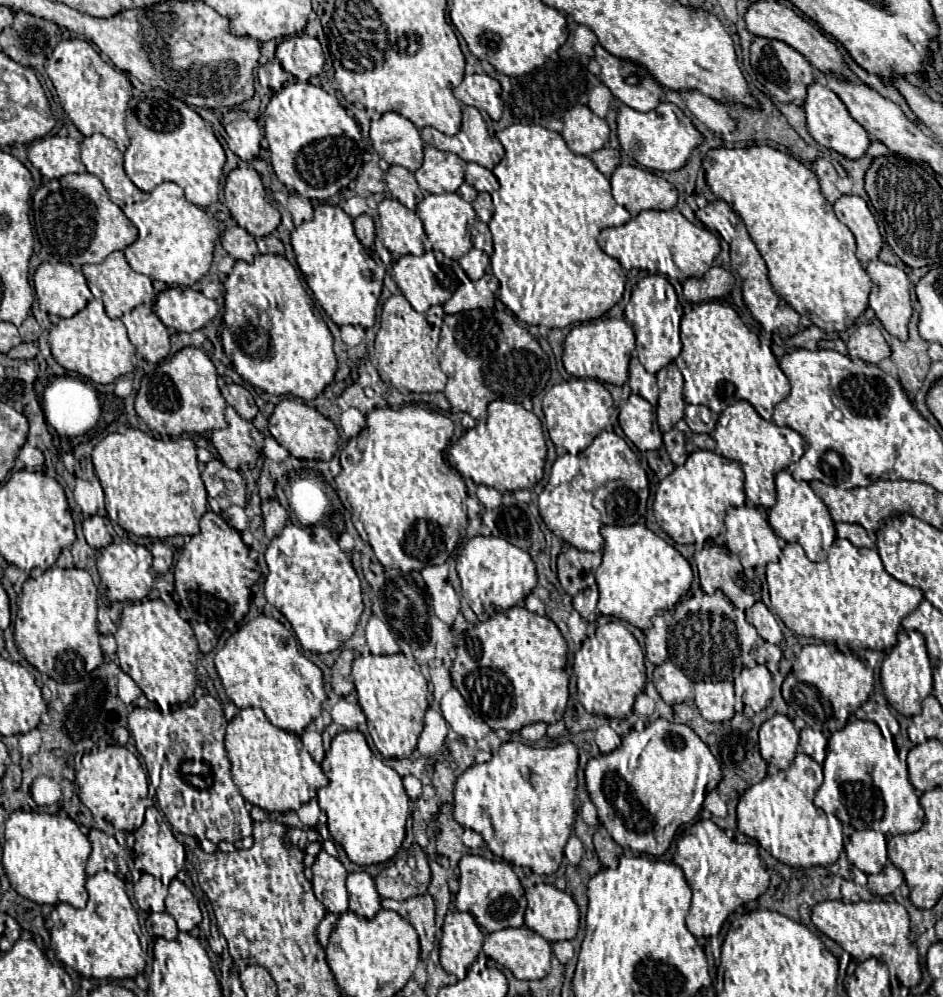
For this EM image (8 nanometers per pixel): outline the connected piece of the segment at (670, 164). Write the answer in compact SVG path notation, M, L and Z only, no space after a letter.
M662 102L650 112L638 112L630 106L622 106L618 112L618 140L622 150L638 164L650 170L674 172L688 162L692 150L704 142L704 136L676 104Z

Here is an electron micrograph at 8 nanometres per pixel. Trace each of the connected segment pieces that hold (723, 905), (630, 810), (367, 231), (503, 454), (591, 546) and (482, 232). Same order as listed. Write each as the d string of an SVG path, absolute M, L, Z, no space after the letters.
M700 820L686 828L678 838L674 864L678 864L692 888L692 906L686 916L686 926L696 938L716 936L724 920L742 904L756 900L770 886L770 876L760 862L758 848L750 843L738 843L724 834L712 820Z
M664 718L650 722L642 732L632 730L622 738L622 744L614 752L592 758L586 764L586 788L594 806L598 808L598 820L602 826L620 846L628 846L634 854L644 852L650 856L662 856L668 850L676 830L696 818L696 814L702 810L704 796L715 789L720 780L722 772L716 758L694 734L694 730Z
M362 214L362 216L354 218L354 230L356 230L356 236L362 242L362 246L366 246L366 248L374 246L374 222L370 216Z
M502 400L502 414L488 416L488 428L478 422L449 449L448 462L462 476L472 478L476 484L486 484L498 492L514 492L520 488L532 490L544 474L546 440L542 424L536 414L528 412L522 404Z
M604 430L580 454L564 454L554 462L550 480L538 496L538 506L542 520L560 540L576 546L578 550L596 552L602 550L604 544L604 538L600 536L600 528L604 524L628 526L638 522L638 500L642 520L648 500L646 471L624 438L616 432Z
M478 222L472 230L472 242L476 248L482 248L484 252L492 254L492 248L490 248L490 232L488 232L488 226Z

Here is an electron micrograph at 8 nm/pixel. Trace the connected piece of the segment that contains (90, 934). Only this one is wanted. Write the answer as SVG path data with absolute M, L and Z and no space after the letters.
M106 870L94 874L86 882L88 890L88 904L82 910L76 910L68 904L56 904L51 911L53 926L50 930L50 946L56 954L56 958L67 967L74 968L86 978L136 978L146 966L148 942L142 936L141 926L132 908L132 902L124 890L124 882Z

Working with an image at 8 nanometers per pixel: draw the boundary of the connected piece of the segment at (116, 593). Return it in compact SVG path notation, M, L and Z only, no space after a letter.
M110 544L104 548L102 556L98 558L98 572L102 586L106 588L106 596L118 602L136 602L150 594L154 584L154 570L152 570L152 554L140 544Z

